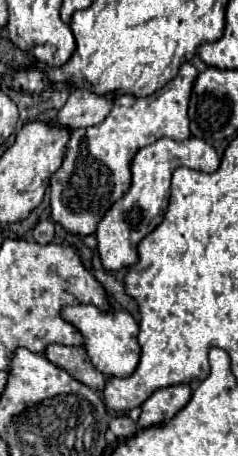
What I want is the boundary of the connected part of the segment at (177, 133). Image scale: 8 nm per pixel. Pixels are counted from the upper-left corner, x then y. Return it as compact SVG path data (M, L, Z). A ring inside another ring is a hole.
M186 62L180 66L178 76L170 80L164 88L140 98L132 94L122 94L114 100L114 106L104 122L72 132L66 146L64 162L50 178L54 222L58 222L70 234L94 234L98 222L104 218L110 206L128 192L132 182L130 162L136 152L156 142L158 138L190 138L188 102L196 74L196 68Z

